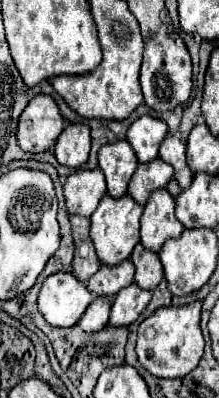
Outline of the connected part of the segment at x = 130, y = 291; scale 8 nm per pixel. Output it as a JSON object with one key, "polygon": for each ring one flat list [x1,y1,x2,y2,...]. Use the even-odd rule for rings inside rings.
{"polygon":[[130,284,118,292,116,300,112,302,112,312,110,312,110,326,130,326,142,310,150,302,150,292,142,290,138,284]]}

